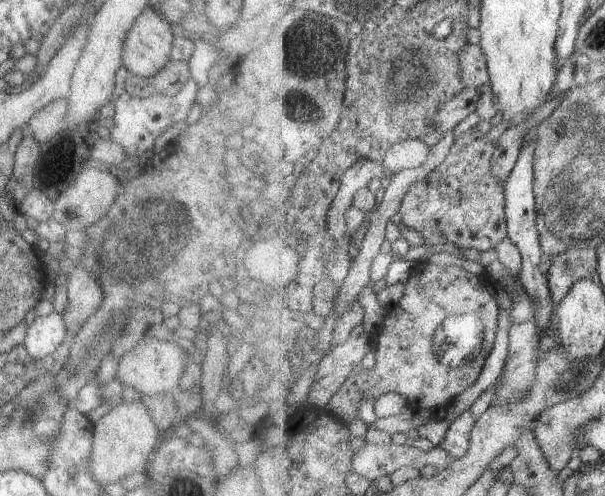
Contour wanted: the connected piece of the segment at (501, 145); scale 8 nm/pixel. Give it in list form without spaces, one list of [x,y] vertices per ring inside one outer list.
[[[567,91],[556,94],[552,99],[542,105],[527,122],[506,129],[497,140],[497,148],[492,153],[492,157],[490,157],[490,169],[502,181],[504,187],[507,179],[516,167],[527,135],[535,132],[537,125],[540,125],[544,120],[548,120],[560,107],[565,93]]]

